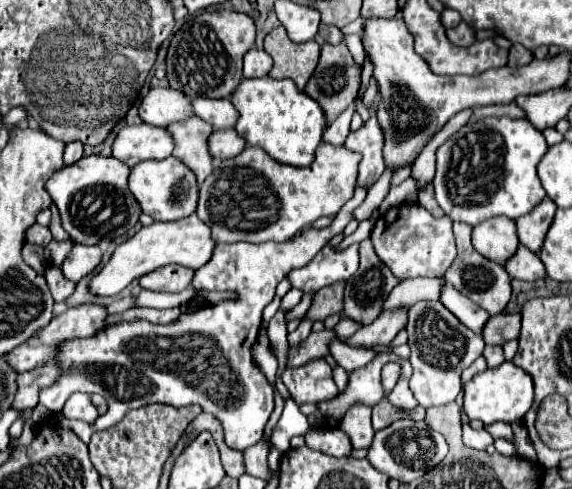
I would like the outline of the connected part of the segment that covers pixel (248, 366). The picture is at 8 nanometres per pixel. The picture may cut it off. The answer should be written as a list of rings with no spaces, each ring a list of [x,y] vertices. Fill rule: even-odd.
[[[357,188],[355,196],[341,208],[331,226],[323,230],[305,228],[287,242],[217,244],[213,258],[195,272],[195,278],[199,278],[199,274],[213,274],[211,280],[215,280],[217,274],[217,290],[233,290],[237,294],[233,300],[207,304],[193,314],[181,314],[177,322],[159,326],[149,324],[149,320],[125,320],[111,324],[91,338],[59,344],[57,366],[65,376],[61,376],[57,384],[41,388],[39,404],[57,412],[71,392],[101,394],[109,409],[94,423],[61,418],[61,428],[71,430],[87,445],[95,432],[115,426],[129,410],[153,402],[177,408],[199,404],[203,412],[221,420],[229,448],[241,450],[257,444],[273,412],[273,390],[251,360],[251,346],[261,328],[261,312],[273,300],[275,286],[289,270],[309,264],[329,238],[343,232],[353,220],[353,210],[363,204],[365,194],[367,188]]]

